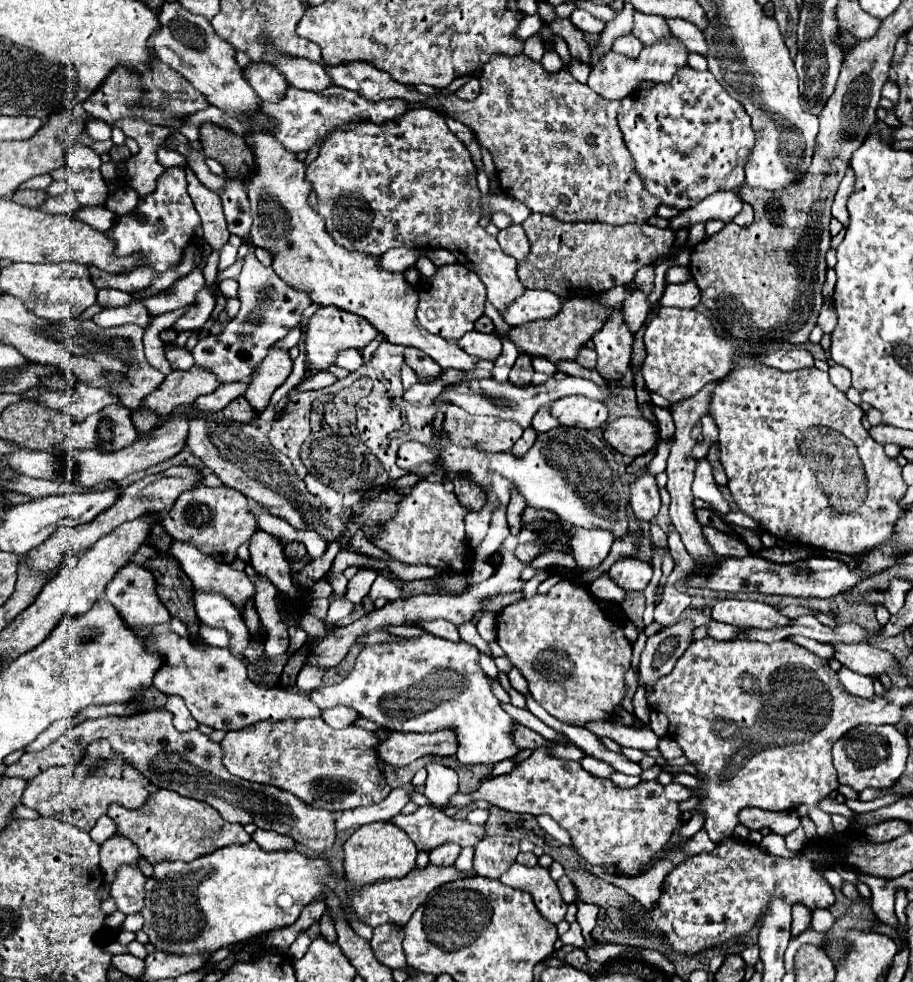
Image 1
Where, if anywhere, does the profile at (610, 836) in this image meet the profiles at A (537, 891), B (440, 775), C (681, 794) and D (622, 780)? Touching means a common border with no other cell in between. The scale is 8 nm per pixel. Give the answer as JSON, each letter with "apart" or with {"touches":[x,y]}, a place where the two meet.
{"A":"apart","B":{"touches":[449,798]},"C":{"touches":[667,797]},"D":{"touches":[619,786]}}

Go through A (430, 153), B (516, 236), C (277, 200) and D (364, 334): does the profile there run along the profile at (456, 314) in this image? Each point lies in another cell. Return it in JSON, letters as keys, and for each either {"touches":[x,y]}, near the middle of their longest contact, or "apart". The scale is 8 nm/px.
{"A":{"touches":[477,277]},"B":"apart","C":{"touches":[424,327]},"D":"apart"}

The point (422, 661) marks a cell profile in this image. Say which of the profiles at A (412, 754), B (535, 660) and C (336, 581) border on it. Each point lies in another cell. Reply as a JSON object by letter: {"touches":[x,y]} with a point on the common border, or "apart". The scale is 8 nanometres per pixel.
{"A":{"touches":[431,732]},"B":"apart","C":"apart"}

